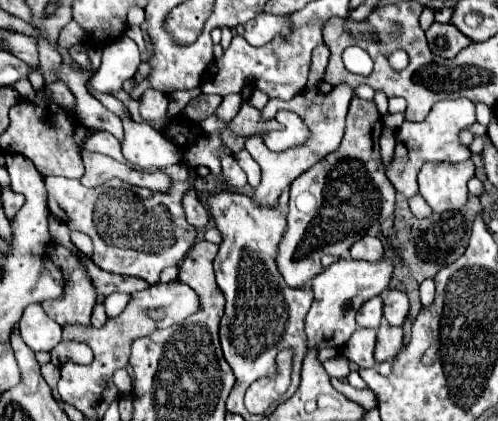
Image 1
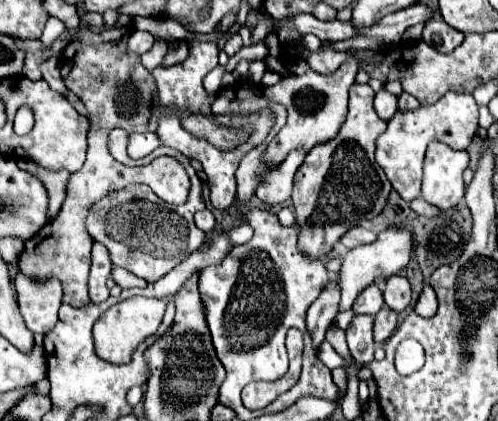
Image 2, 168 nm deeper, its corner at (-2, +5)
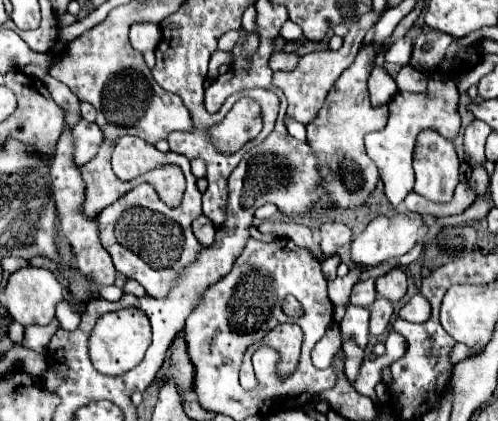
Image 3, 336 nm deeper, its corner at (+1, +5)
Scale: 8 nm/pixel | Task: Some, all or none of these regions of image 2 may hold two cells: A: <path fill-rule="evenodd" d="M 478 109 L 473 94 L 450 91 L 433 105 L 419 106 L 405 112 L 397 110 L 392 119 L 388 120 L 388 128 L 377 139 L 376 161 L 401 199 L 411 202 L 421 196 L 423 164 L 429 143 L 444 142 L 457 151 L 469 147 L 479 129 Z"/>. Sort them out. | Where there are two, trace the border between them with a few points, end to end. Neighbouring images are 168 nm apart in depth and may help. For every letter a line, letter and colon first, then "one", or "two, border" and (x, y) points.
A: one

